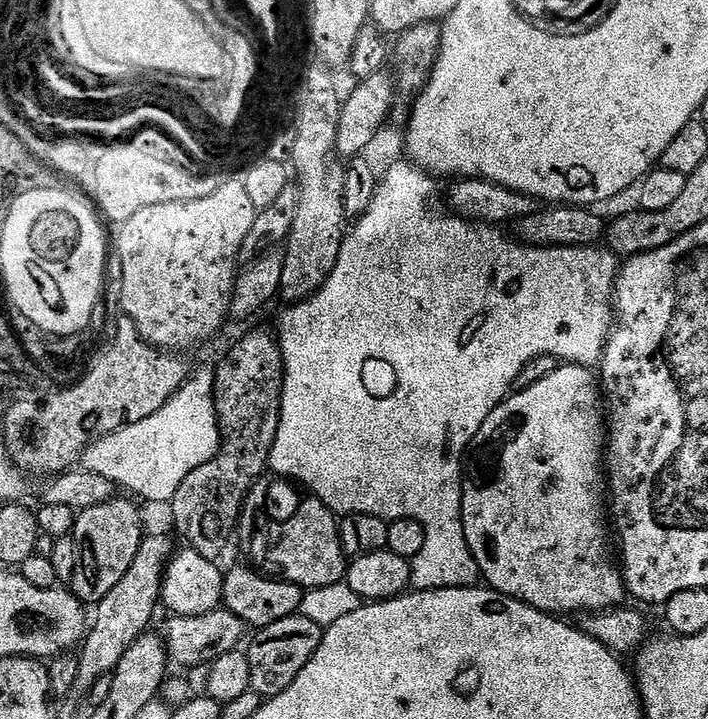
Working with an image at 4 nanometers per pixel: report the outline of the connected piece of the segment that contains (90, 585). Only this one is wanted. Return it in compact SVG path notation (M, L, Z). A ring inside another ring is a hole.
M113 498L104 504L99 504L93 508L87 508L85 512L79 513L76 517L76 527L74 529L75 539L80 546L80 567L79 571L84 572L84 581L80 584L78 595L81 601L99 602L122 582L126 570L138 558L140 543L145 538L146 529L140 521L140 512L131 504L133 501Z

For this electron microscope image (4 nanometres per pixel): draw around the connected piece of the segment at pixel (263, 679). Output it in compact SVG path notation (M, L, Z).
M301 614L284 618L282 622L274 622L269 628L263 629L259 633L260 641L246 652L250 662L251 691L261 698L271 698L286 691L298 674L302 674L310 658L314 658L324 640L324 633L325 629Z

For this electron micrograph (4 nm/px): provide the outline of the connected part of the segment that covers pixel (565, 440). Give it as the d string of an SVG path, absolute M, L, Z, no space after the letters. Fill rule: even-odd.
M569 364L567 366L560 366L555 372L542 378L537 384L530 386L524 391L517 391L515 394L508 397L507 400L501 402L493 412L488 415L487 423L493 424L496 429L492 432L492 437L488 440L488 445L484 448L484 453L480 456L480 461L476 464L476 481L469 483L464 490L464 533L466 534L466 542L472 551L472 557L477 560L480 567L481 577L486 581L488 579L487 587L493 593L501 596L508 596L511 600L520 600L524 604L529 604L530 607L536 608L539 612L547 612L549 614L568 614L564 612L576 612L575 614L591 614L593 612L602 612L605 610L615 610L625 603L626 597L626 583L624 574L619 563L612 561L612 548L608 545L608 516L610 520L610 512L606 507L606 501L610 496L610 484L606 479L606 412L602 407L602 384L598 379L597 373L590 368L582 368L579 364Z

